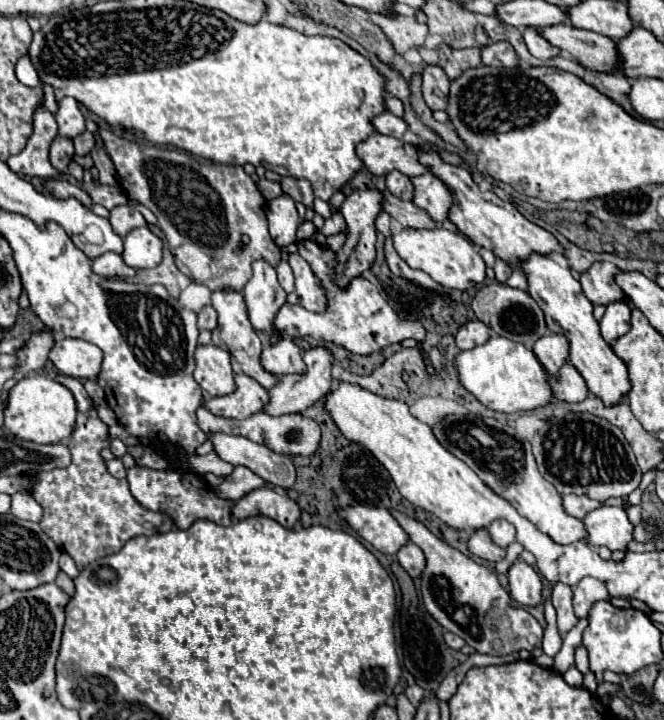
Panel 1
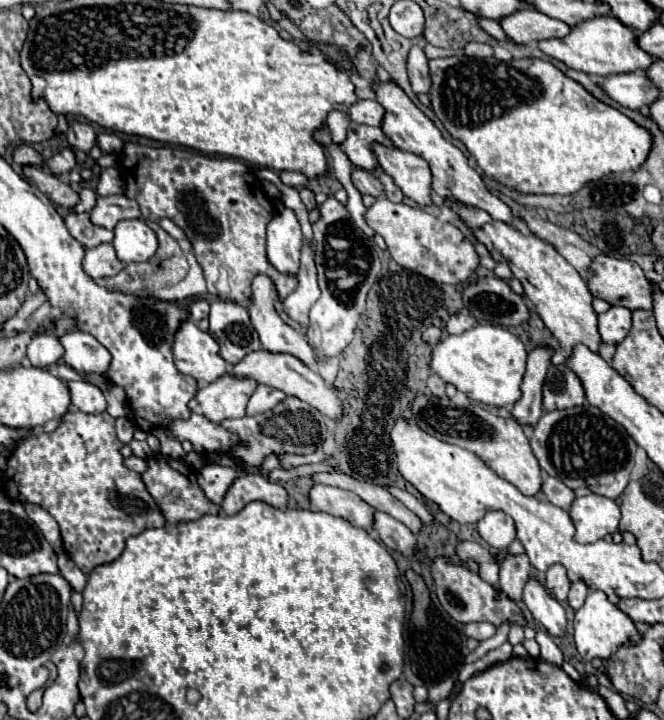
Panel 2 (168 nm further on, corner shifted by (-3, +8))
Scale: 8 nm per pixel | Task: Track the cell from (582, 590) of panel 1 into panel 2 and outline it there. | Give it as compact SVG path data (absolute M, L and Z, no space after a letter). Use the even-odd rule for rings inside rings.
M575 582L571 584L571 590L569 590L569 596L567 596L567 602L571 608L581 608L583 602L585 602L585 596L587 596L587 586L583 582Z

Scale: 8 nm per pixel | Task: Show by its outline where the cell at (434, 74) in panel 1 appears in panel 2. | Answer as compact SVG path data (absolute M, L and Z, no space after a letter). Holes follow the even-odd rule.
M411 46L409 56L407 56L407 72L409 72L409 82L415 94L427 94L431 88L431 78L429 78L429 66L427 66L427 56L419 46Z

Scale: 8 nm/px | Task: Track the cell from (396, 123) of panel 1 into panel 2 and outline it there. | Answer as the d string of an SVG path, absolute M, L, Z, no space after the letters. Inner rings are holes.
M359 100L349 108L349 116L357 124L379 126L385 116L385 110L375 100Z

